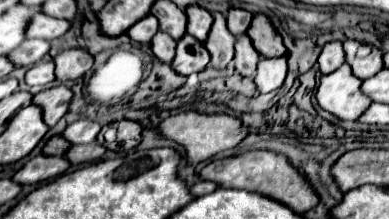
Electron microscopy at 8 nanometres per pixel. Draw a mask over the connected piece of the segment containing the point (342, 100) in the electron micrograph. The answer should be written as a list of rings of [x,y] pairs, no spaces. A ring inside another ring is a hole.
[[[342,65],[338,71],[322,77],[316,97],[320,107],[328,113],[346,121],[356,121],[372,105],[372,99],[362,95],[360,89],[362,81],[350,71],[350,65]]]

